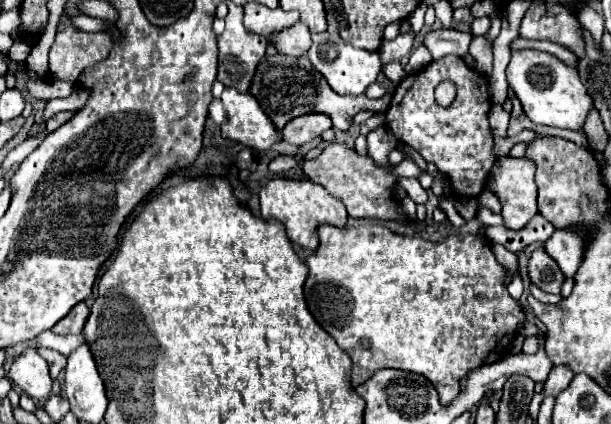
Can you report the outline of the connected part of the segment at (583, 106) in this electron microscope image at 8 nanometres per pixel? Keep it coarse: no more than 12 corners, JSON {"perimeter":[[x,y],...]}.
{"perimeter":[[540,50],[506,68],[534,124],[582,130],[594,100],[576,68]]}

